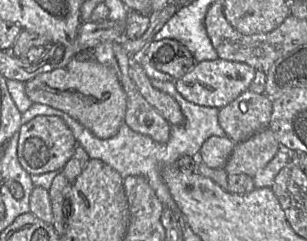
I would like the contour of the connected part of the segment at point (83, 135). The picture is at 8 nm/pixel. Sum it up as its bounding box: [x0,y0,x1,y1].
[21,79,227,220]

